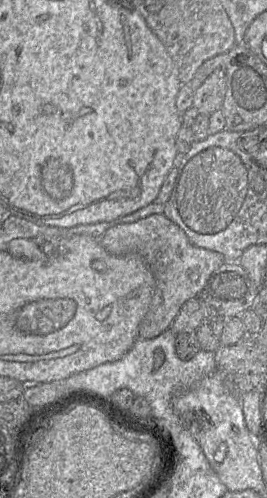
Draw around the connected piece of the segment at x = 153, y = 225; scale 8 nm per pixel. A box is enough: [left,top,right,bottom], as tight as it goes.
[99,213,226,339]

